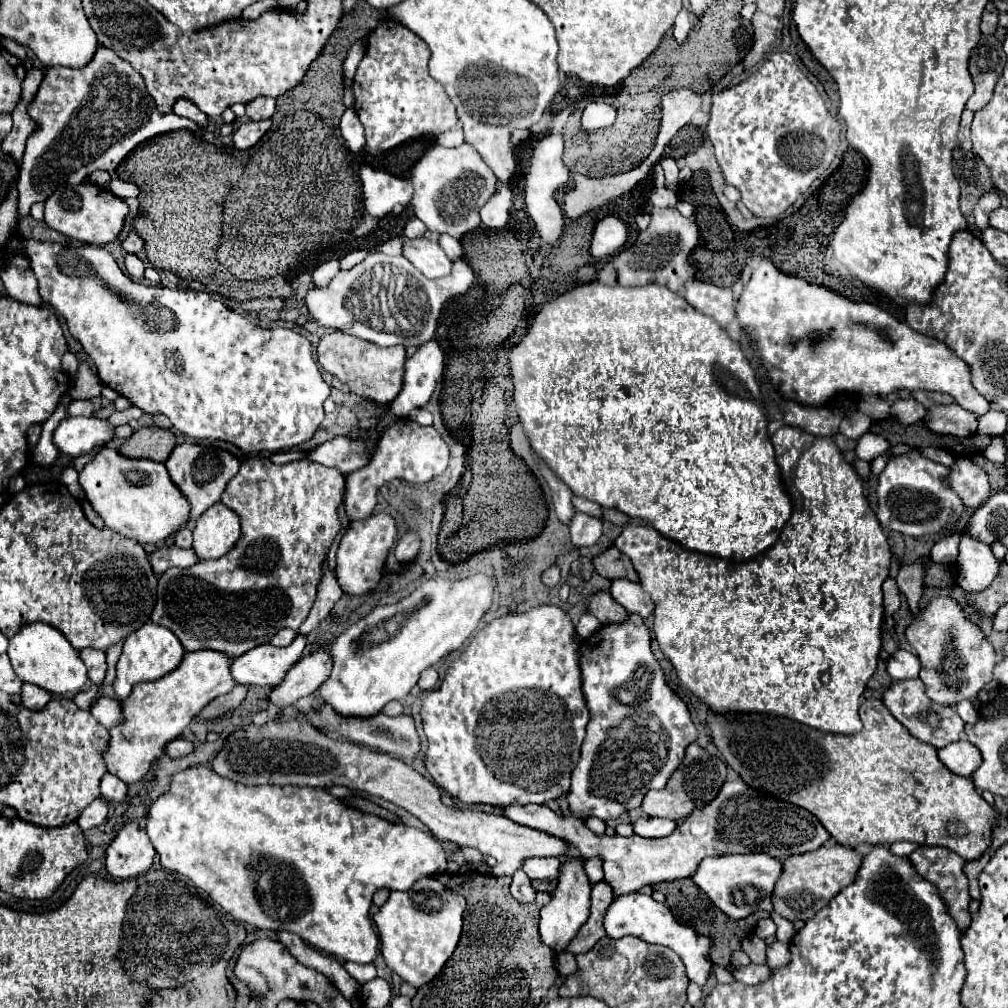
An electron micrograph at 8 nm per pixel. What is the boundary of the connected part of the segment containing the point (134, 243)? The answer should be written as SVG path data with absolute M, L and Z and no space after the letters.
M129 232L129 236L123 240L123 248L125 248L125 252L137 254L139 250L143 250L143 240L141 240L141 236L139 236L137 232Z

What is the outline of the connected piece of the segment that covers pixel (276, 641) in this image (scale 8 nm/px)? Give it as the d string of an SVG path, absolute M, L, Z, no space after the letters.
M279 630L279 634L275 634L271 644L273 646L289 646L295 640L295 636L297 636L295 630Z

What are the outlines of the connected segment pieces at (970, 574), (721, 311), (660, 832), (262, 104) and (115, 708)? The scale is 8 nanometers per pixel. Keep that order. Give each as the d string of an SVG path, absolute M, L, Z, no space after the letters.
M961 538L959 544L959 578L957 584L965 592L979 592L985 590L993 578L999 574L999 566L1003 560L995 558L991 548L975 538Z
M691 280L685 288L685 300L699 312L717 320L719 326L727 328L735 320L735 300L731 288L721 288L711 282Z
M649 816L639 818L635 822L635 834L645 838L663 838L663 836L669 836L675 828L677 824L673 820L651 820Z
M255 98L255 102L245 105L246 116L253 121L269 119L275 113L276 101L273 98Z
M99 698L93 706L91 706L91 714L97 718L97 722L101 726L105 726L107 730L113 728L115 724L119 724L123 720L121 716L121 706L117 700L111 698Z

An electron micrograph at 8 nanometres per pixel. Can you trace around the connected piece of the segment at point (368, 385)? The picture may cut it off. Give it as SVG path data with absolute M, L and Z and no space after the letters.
M335 330L321 338L321 342L317 346L317 354L319 354L321 366L329 374L337 376L343 384L347 384L349 390L357 396L365 396L365 398L373 398L375 402L389 404L403 386L403 366L407 360L405 346L381 348L367 340L361 340L351 334L343 334L343 332Z

